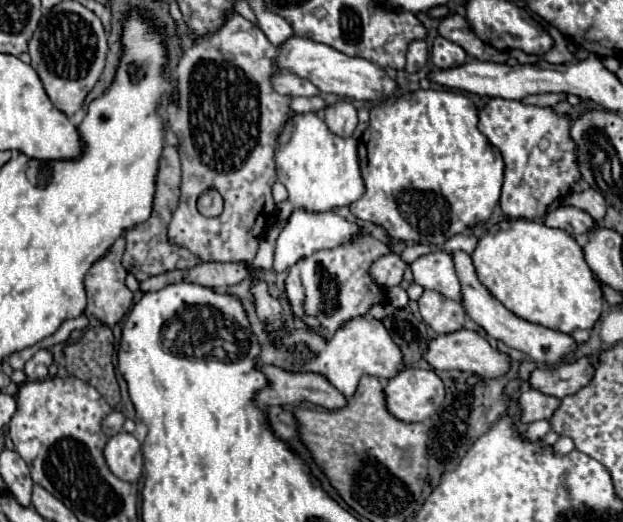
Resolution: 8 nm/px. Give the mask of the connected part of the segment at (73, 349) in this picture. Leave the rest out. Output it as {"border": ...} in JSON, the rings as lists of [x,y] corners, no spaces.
{"border":[[[105,325],[89,329],[75,345],[65,347],[65,361],[67,361],[65,367],[67,367],[67,371],[71,375],[79,377],[81,381],[89,383],[91,387],[95,387],[111,407],[115,407],[119,403],[119,399],[121,399],[119,385],[117,385],[117,379],[115,379],[113,351],[115,351],[115,339],[113,339],[111,329],[105,327]]]}

